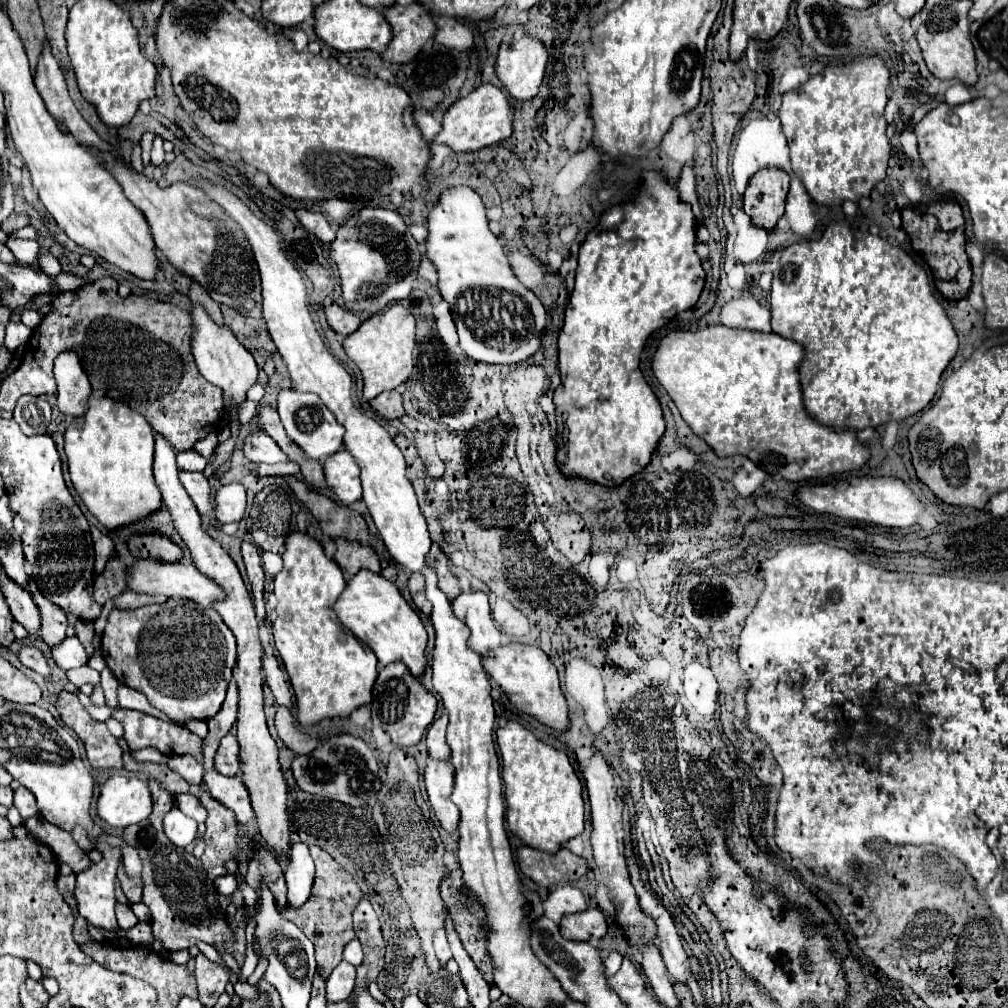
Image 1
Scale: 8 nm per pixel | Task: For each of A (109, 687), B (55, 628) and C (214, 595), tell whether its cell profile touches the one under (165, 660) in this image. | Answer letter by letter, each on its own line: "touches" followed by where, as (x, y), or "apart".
A: touches (113, 674)
B: apart
C: touches (192, 601)

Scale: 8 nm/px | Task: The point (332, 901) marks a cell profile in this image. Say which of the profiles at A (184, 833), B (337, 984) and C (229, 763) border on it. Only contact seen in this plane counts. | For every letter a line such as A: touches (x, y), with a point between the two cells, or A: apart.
A: apart
B: touches (334, 968)
C: apart

